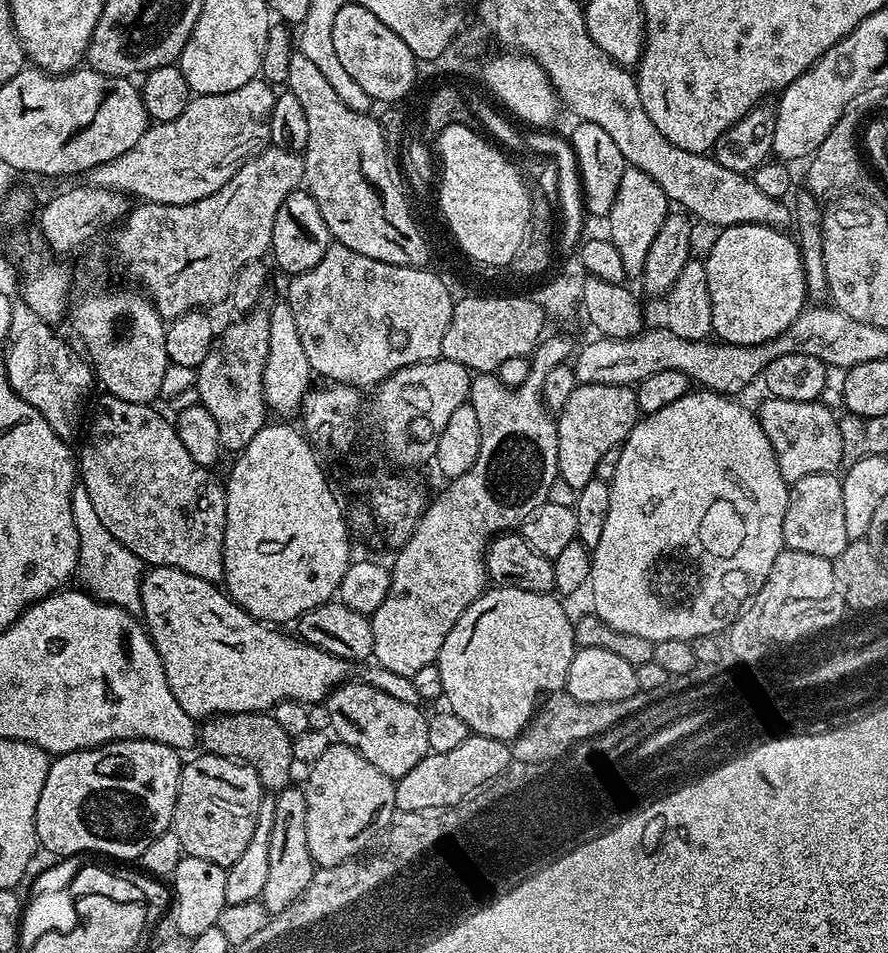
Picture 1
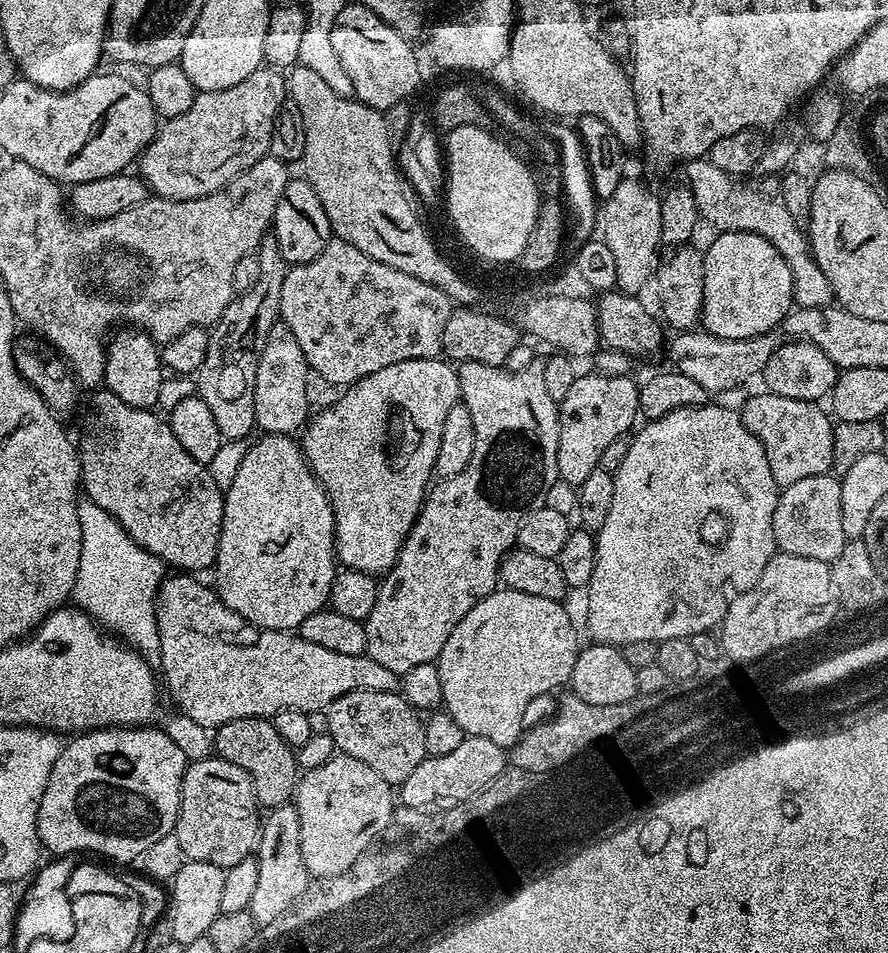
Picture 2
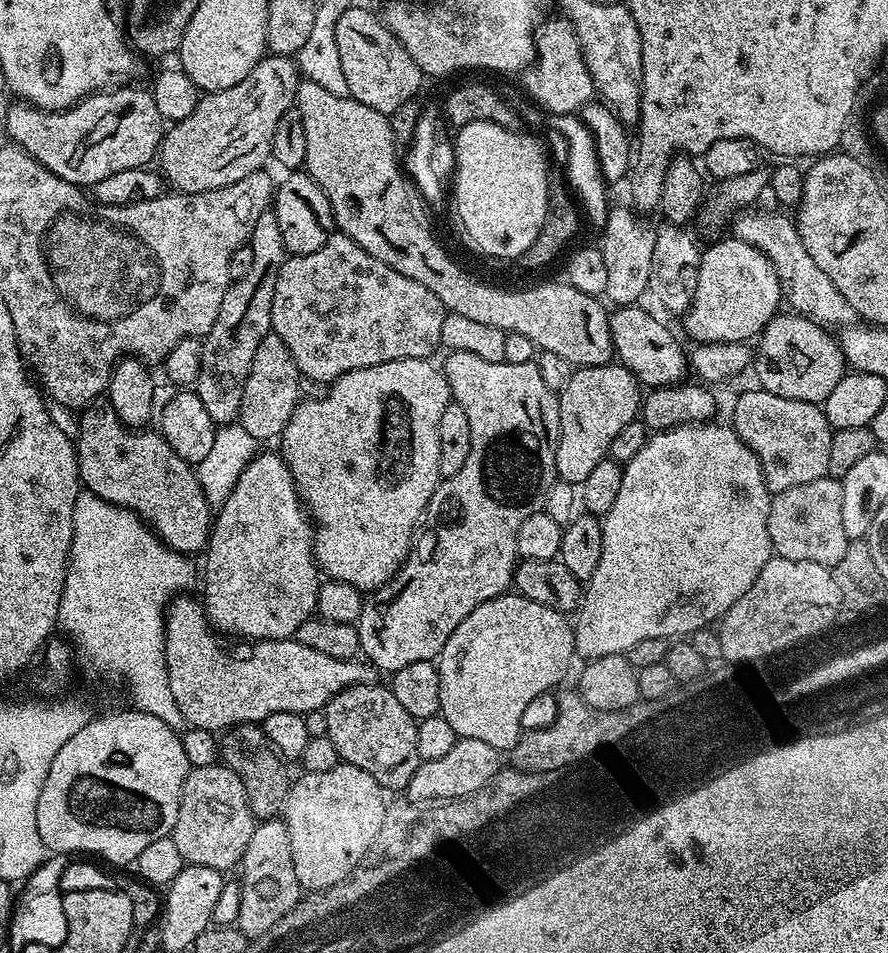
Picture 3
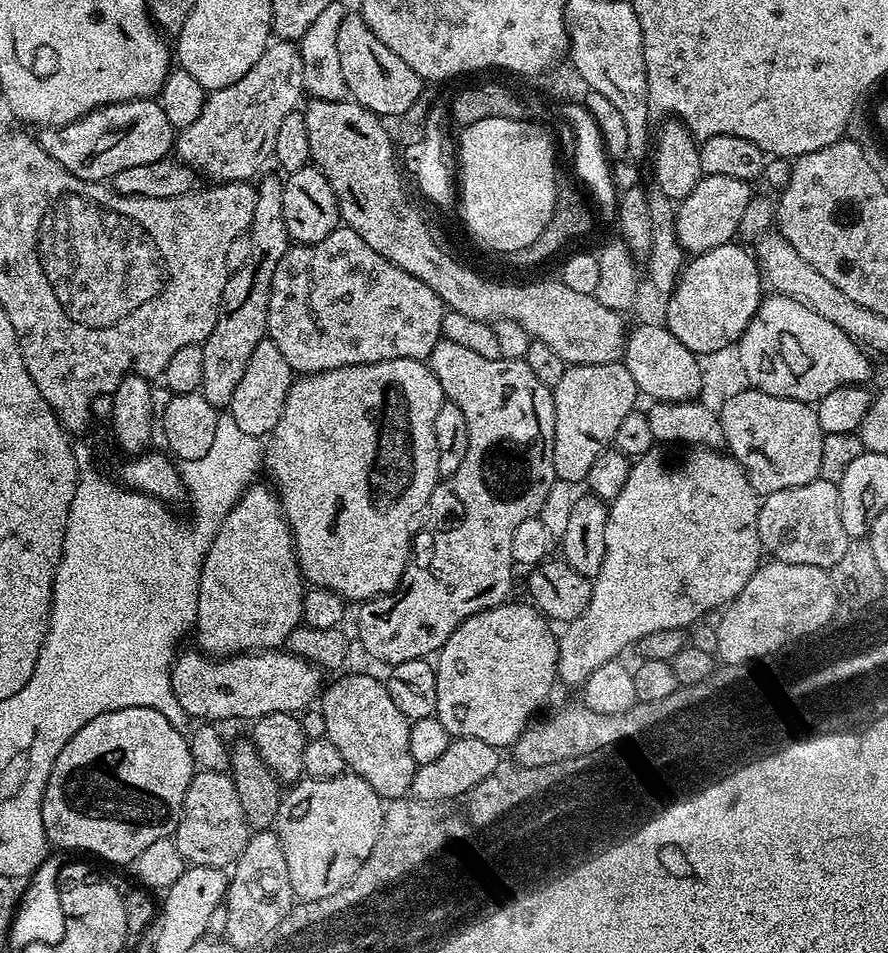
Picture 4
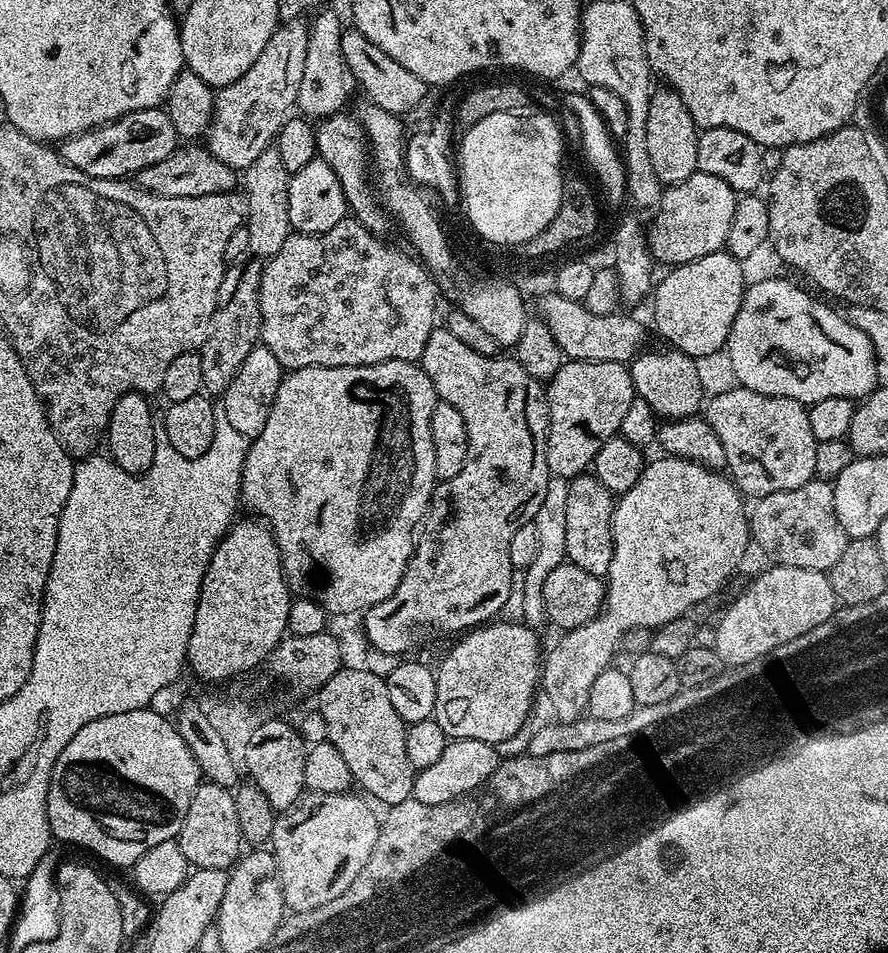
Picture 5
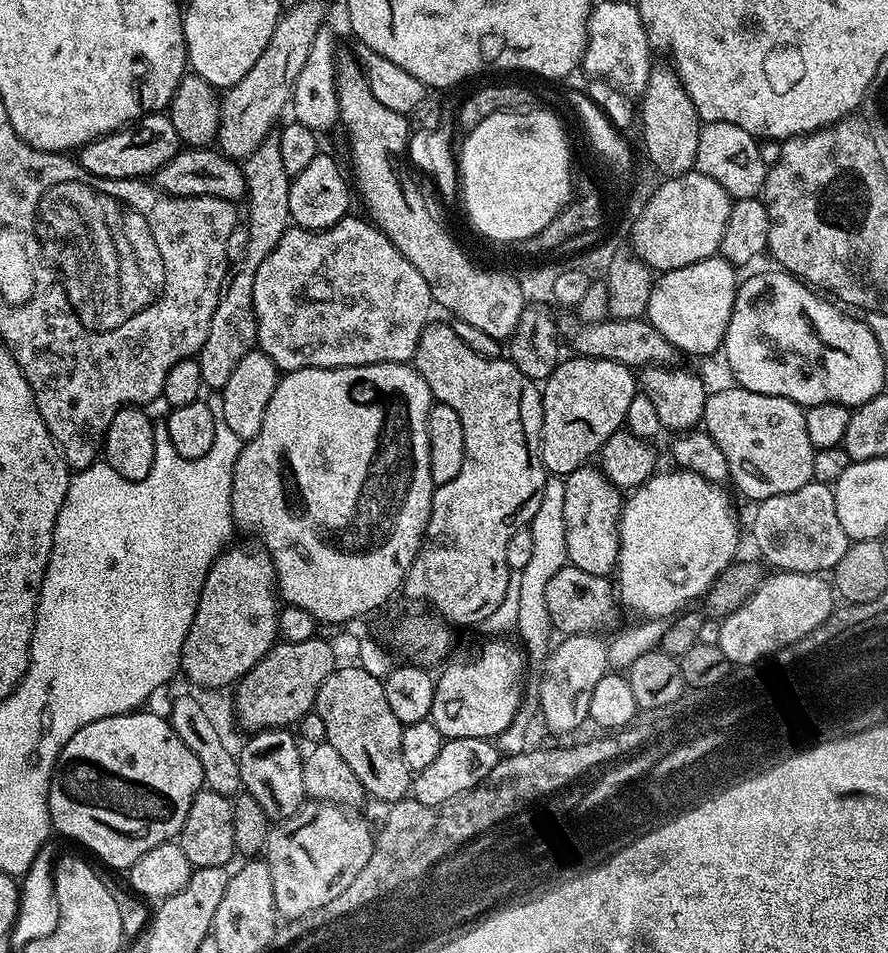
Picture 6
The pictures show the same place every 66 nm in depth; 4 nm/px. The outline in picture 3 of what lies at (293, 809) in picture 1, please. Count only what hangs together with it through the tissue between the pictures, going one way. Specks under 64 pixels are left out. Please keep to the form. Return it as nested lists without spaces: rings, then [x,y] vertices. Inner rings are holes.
[[[283,819],[259,821],[250,834],[250,846],[242,861],[244,873],[238,876],[241,892],[241,906],[235,927],[243,936],[250,937],[256,932],[263,932],[273,921],[282,919],[302,898],[302,889],[298,874],[294,874],[294,854],[290,850],[290,834]]]

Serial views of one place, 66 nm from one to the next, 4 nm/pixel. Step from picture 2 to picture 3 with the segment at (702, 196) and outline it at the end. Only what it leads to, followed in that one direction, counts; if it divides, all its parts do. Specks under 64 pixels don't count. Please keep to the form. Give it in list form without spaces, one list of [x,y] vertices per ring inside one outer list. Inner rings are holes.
[[[744,210],[739,213],[731,221],[731,235],[735,239],[746,242],[750,246],[754,246],[758,250],[762,250],[762,254],[766,254],[766,258],[770,258],[770,262],[774,266],[774,270],[780,279],[780,291],[783,299],[786,301],[793,313],[799,314],[807,318],[807,320],[815,320],[824,326],[843,326],[845,324],[857,323],[858,317],[854,306],[850,306],[850,302],[846,302],[846,297],[842,295],[842,290],[838,290],[838,286],[834,286],[834,282],[830,282],[830,277],[823,270],[818,270],[818,265],[814,263],[814,258],[810,258],[810,253],[806,250],[805,244],[802,243],[802,234],[798,234],[796,229],[796,221],[791,215],[783,216],[783,211],[778,212],[756,212],[757,210]]]

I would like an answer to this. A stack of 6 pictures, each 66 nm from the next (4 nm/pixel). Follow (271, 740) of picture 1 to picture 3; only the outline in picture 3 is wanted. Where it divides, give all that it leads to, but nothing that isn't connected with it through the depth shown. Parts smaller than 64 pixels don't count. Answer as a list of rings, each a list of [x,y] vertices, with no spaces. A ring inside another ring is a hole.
[[[259,723],[235,724],[227,729],[219,737],[218,756],[230,770],[238,774],[238,778],[242,778],[242,786],[246,786],[248,805],[257,821],[271,820],[283,813],[288,791],[292,788],[293,777],[288,776],[289,765],[285,757],[281,756],[266,738],[264,729]]]

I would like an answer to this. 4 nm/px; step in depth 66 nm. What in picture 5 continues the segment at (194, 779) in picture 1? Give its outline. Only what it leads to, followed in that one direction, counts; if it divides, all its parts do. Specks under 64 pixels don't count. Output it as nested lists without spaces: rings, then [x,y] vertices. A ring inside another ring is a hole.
[[[201,782],[190,798],[190,810],[182,822],[178,837],[182,854],[186,854],[193,869],[228,870],[240,859],[244,839],[238,826],[238,806],[235,795],[229,789]]]

